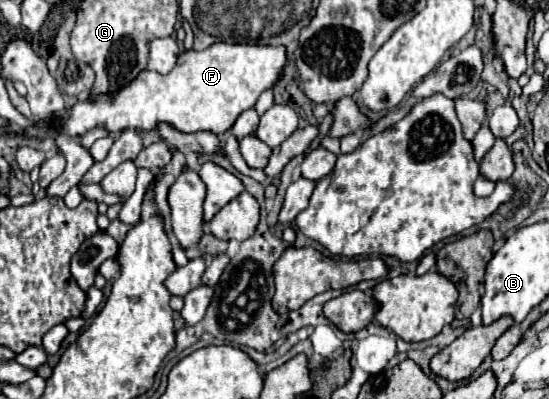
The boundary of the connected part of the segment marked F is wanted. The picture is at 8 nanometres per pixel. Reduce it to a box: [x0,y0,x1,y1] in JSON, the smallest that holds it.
[60,42,284,136]

